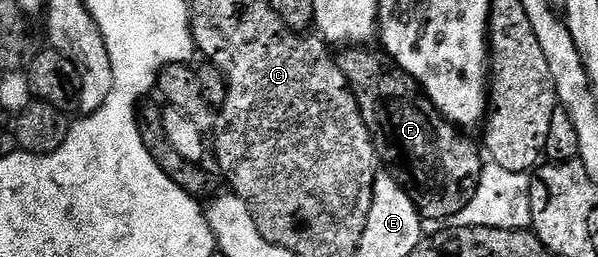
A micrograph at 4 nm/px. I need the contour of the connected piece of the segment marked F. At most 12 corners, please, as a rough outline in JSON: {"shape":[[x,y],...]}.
{"shape":[[383,50],[338,62],[421,219],[452,221],[486,164]]}

